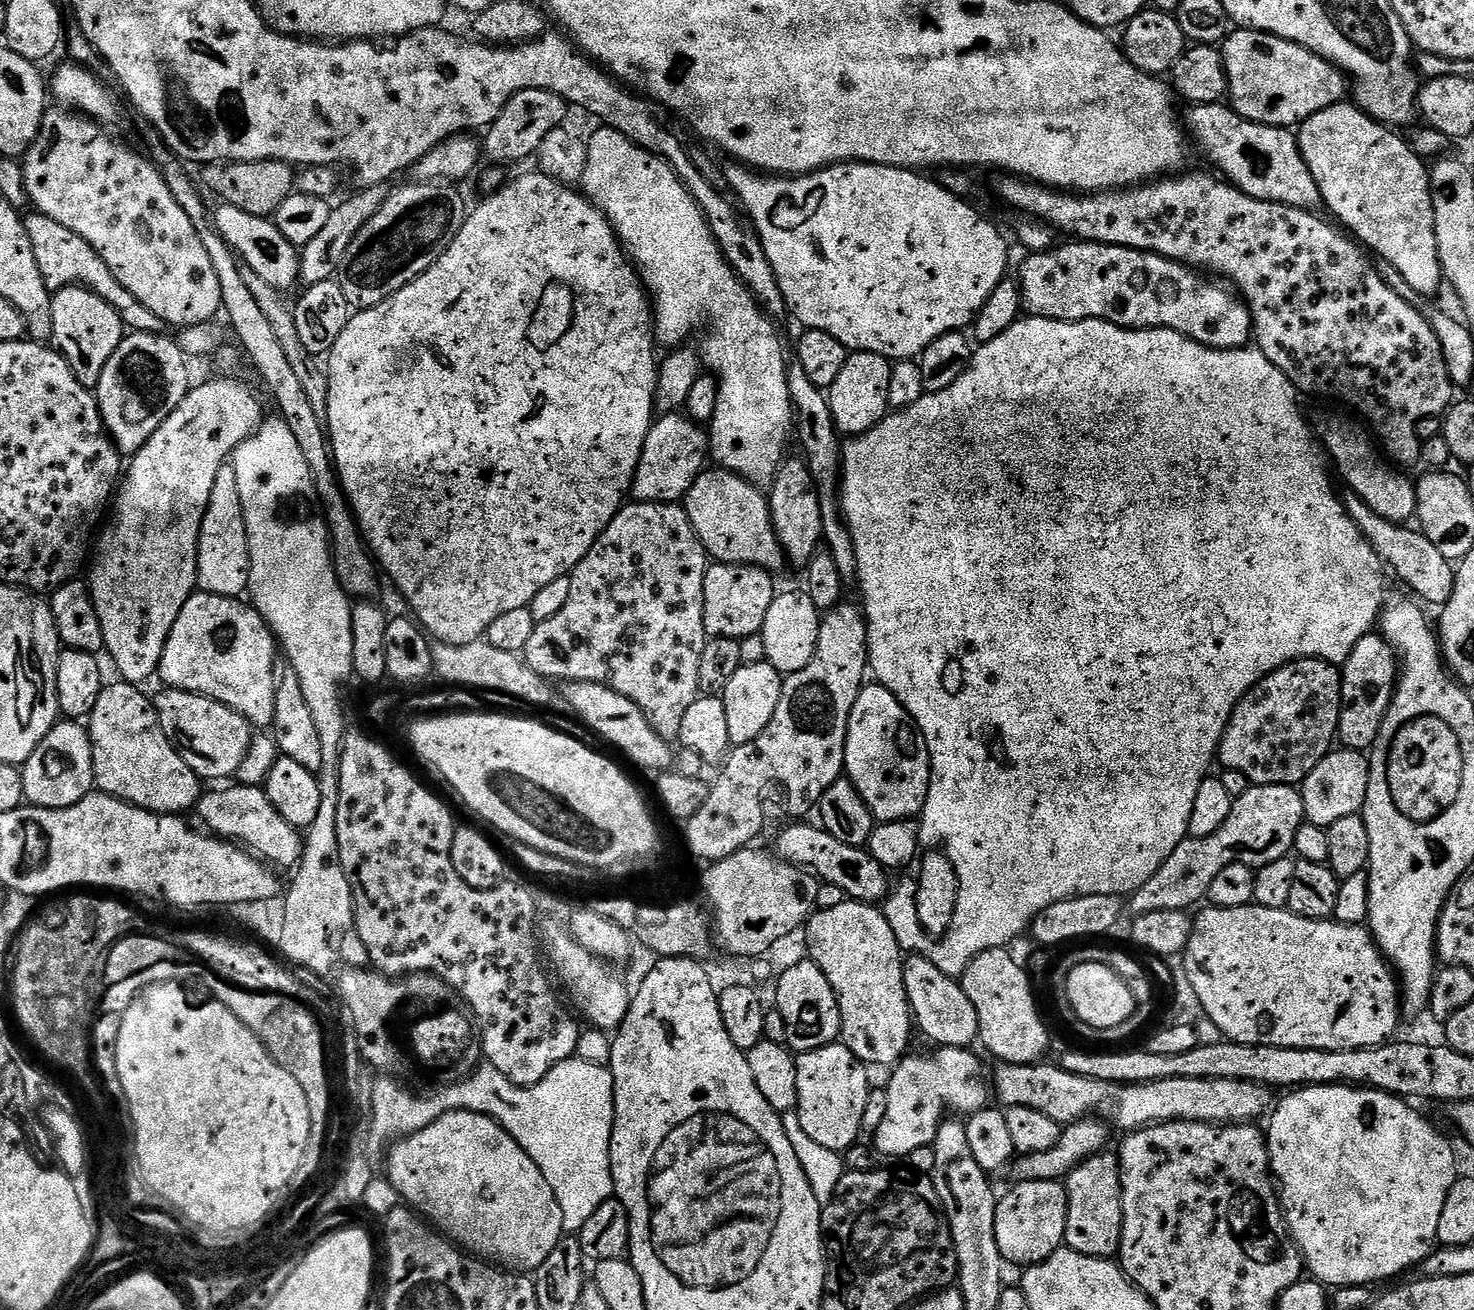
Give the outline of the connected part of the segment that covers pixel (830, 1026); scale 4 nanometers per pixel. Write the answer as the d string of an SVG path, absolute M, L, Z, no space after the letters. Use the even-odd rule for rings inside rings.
M811 958L798 963L798 966L781 971L775 984L774 1008L782 1014L786 1022L787 1047L793 1053L809 1052L837 1043L840 1036L840 1003L836 1000L836 991L830 986L826 974L822 974L822 970Z

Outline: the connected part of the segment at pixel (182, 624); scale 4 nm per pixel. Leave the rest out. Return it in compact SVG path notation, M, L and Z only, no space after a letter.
M197 590L184 603L174 630L170 630L158 676L167 687L209 696L242 714L257 729L267 729L276 701L276 652L278 656L272 629L251 603Z

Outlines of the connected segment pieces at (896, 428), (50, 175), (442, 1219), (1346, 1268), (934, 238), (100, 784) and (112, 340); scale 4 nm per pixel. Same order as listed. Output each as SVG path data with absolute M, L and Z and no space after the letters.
M1025 315L1025 316L1024 316L1024 317L1023 317L1023 318L1021 318L1021 319L1018 319L1018 320L1016 320L1016 321L1015 321L1015 322L1014 322L1014 326L1010 326L1010 330L1006 330L1006 334L998 334L998 338L994 338L994 342L986 342L986 343L985 343L985 344L981 344L981 345L979 345L979 347L977 347L977 348L976 348L976 349L975 349L975 351L973 351L973 353L972 353L972 361L971 361L971 362L970 362L970 366L969 366L969 367L968 367L968 369L967 369L967 370L966 370L966 374L962 374L962 378L958 378L958 382L954 382L954 386L946 386L946 390L938 390L938 391L937 391L937 392L925 392L925 394L924 394L924 396L923 396L923 397L922 397L922 398L918 398L918 402L914 402L914 406L906 406L906 407L905 407L905 408L901 408L901 409L899 409L899 410L896 410L896 411L893 411L893 412L892 412L892 413L891 413L891 414L889 414L889 415L887 415L887 416L885 416L885 417L884 417L884 421L882 421L882 423L881 423L881 424L879 424L879 425L878 425L878 426L874 426L874 427L873 427L873 428L871 428L871 429L870 429L870 430L869 430L869 432L867 432L867 434L866 434L866 435L864 435L864 436L858 436L858 437L855 437L855 438L852 438L852 439L849 439L849 440L848 440L848 441L847 441L847 443L845 443L845 444L844 444L844 445L843 445L843 448L842 448L842 479L841 479L841 481L840 481L840 504L841 504L841 505L842 505L842 506L843 506L843 507L844 507L844 517L845 517L845 519L847 519L847 520L848 520L848 529L849 529L849 530L850 530L850 534L851 534L851 535L852 535L852 537L853 537L853 538L854 538L854 554L858 554L858 570L857 570L857 571L856 571L856 578L857 578L857 581L858 581L858 592L861 592L861 594L862 594L862 595L864 595L864 600L863 600L863 599L862 599L862 611L863 611L863 613L864 613L864 619L865 619L865 620L867 620L867 621L868 621L868 663L869 663L869 665L870 665L870 672L871 672L871 675L872 675L872 672L873 672L873 674L874 674L874 675L876 675L876 676L873 676L873 677L875 677L875 679L876 679L876 680L877 680L877 681L878 681L878 682L879 682L879 683L880 683L880 684L881 684L881 685L882 685L882 686L883 686L883 687L884 687L884 688L885 688L885 689L886 689L886 690L890 690L890 691L891 691L891 692L892 692L892 693L893 693L893 694L894 694L894 698L898 698L898 702L902 702L902 706L903 706L903 707L904 707L904 708L905 708L905 709L906 709L906 710L907 710L907 711L908 711L908 712L909 712L909 714L911 714L911 716L912 716L912 720L913 720L913 721L914 721L914 722L915 722L915 724L916 724L916 726L917 726L917 728L919 728L919 730L920 730L920 734L921 734L921 736L923 736L923 737L924 737L924 741L925 741L925 742L926 742L926 746L927 746L927 747L928 747L928 753L929 753L929 754L930 754L930 762L931 762L931 763L932 763L932 773L931 773L931 774L930 774L930 786L929 786L929 787L928 787L928 793L927 793L927 794L926 794L926 802L925 802L925 803L924 803L924 809L922 809L922 811L920 811L920 814L919 814L919 817L918 817L918 823L919 823L919 825L920 825L920 842L921 842L921 845L923 845L923 847L924 847L924 848L925 848L925 849L928 849L928 850L939 850L939 851L941 851L941 852L943 852L943 854L944 854L944 856L945 856L945 857L946 857L946 858L950 858L950 862L951 862L951 863L952 863L952 865L953 865L953 866L954 866L954 870L955 870L955 871L956 871L956 873L957 873L957 874L958 874L958 882L959 882L959 883L960 883L960 889L959 889L959 890L958 890L958 906L957 906L957 907L956 907L956 913L955 913L955 914L954 914L954 922L950 922L950 930L949 930L949 931L948 931L948 932L947 932L947 934L946 934L946 935L945 935L945 936L942 936L942 937L939 937L939 938L933 938L933 937L931 937L931 936L929 936L929 935L928 935L928 932L927 932L927 930L926 930L926 929L924 929L924 927L923 927L923 926L922 926L922 922L918 922L918 914L917 914L917 913L916 913L916 912L915 912L915 910L908 910L908 912L904 912L904 900L903 900L903 898L902 898L902 897L900 897L900 895L902 895L902 894L903 894L903 892L904 892L904 888L903 888L903 886L902 886L902 885L900 885L900 884L896 884L896 883L893 883L893 884L892 884L892 885L891 885L891 888L890 888L890 891L889 891L889 893L888 893L888 895L887 895L887 896L885 896L885 897L884 897L884 899L883 899L883 901L882 901L882 911L883 911L883 913L884 913L884 917L885 917L885 918L886 918L886 922L890 922L890 930L894 930L894 938L898 938L898 946L899 946L899 947L900 947L900 950L901 950L901 953L904 953L904 954L915 954L915 955L917 955L917 956L925 956L925 958L926 958L926 959L928 959L928 960L929 960L929 961L930 961L930 962L934 962L934 966L938 966L938 970L942 970L942 974L946 974L946 975L947 975L947 976L950 976L950 977L953 977L953 978L960 978L960 977L963 977L963 975L964 975L964 972L965 972L965 971L966 971L966 969L968 969L968 964L969 964L969 962L970 962L970 961L972 961L972 959L974 959L974 957L975 957L975 956L977 956L977 955L978 955L978 954L982 954L982 953L983 953L983 952L985 952L985 951L986 951L986 950L994 950L994 949L995 949L995 948L1008 948L1008 947L1009 947L1009 945L1011 945L1011 943L1010 943L1010 942L1011 942L1011 940L1016 940L1016 939L1018 939L1018 938L1019 938L1019 936L1020 936L1020 935L1022 935L1022 934L1023 934L1023 932L1024 932L1024 935L1025 935L1025 933L1027 933L1027 932L1028 932L1028 931L1029 931L1029 929L1031 929L1031 926L1032 926L1032 922L1033 922L1033 920L1035 920L1035 919L1036 919L1036 915L1038 915L1038 913L1039 913L1039 912L1041 912L1041 911L1042 911L1042 910L1046 910L1046 908L1047 908L1047 907L1048 907L1048 906L1054 906L1054 902L1062 902L1062 901L1063 901L1063 900L1069 900L1069 899L1070 899L1070 898L1074 898L1074 897L1075 897L1075 896L1089 896L1089 895L1090 895L1090 894L1110 894L1110 895L1111 895L1111 896L1119 896L1119 897L1121 897L1121 898L1128 898L1128 897L1131 897L1131 895L1132 895L1132 893L1134 893L1134 892L1136 892L1136 891L1137 891L1137 890L1138 890L1138 889L1140 889L1140 887L1142 887L1142 886L1143 886L1143 885L1144 885L1144 884L1145 884L1145 883L1146 883L1146 882L1150 882L1150 878L1154 878L1154 874L1158 874L1158 870L1159 870L1159 869L1160 869L1160 868L1161 868L1161 866L1163 866L1163 864L1164 864L1164 863L1165 863L1165 862L1166 862L1166 858L1170 858L1170 854L1174 854L1174 850L1175 850L1175 849L1176 849L1176 847L1178 847L1178 845L1179 845L1179 844L1180 844L1180 843L1182 843L1182 842L1183 842L1183 840L1184 840L1184 839L1185 839L1185 838L1186 838L1186 837L1187 837L1187 836L1188 836L1188 823L1189 823L1189 822L1190 822L1190 813L1191 813L1191 812L1192 812L1192 811L1193 811L1193 810L1194 810L1194 797L1195 797L1195 796L1196 796L1196 795L1198 795L1198 786L1199 786L1199 785L1200 785L1200 784L1201 784L1201 782L1202 782L1202 781L1204 781L1204 777L1205 777L1205 776L1207 776L1207 775L1209 775L1209 772L1210 772L1210 769L1211 769L1211 768L1208 768L1208 767L1210 767L1210 766L1211 766L1211 764L1212 764L1212 760L1213 760L1213 764L1214 764L1214 761L1215 761L1215 760L1216 760L1216 759L1217 759L1217 756L1218 756L1218 753L1219 753L1219 750L1220 750L1220 739L1221 739L1221 738L1222 738L1222 737L1224 737L1224 731L1226 731L1226 729L1228 729L1228 723L1229 723L1229 722L1230 722L1230 718L1231 718L1231 717L1232 717L1232 715L1233 715L1233 714L1234 714L1234 710L1235 710L1235 709L1236 709L1236 708L1237 708L1237 706L1238 706L1238 705L1239 705L1239 704L1240 704L1240 700L1241 700L1241 698L1243 698L1243 696L1244 696L1244 695L1246 695L1246 694L1247 694L1247 693L1248 693L1248 692L1249 692L1249 691L1250 691L1250 689L1252 689L1252 688L1253 688L1253 687L1254 687L1254 686L1258 686L1258 682L1262 682L1262 681L1263 681L1263 680L1265 680L1265 678L1266 678L1266 677L1267 677L1267 676L1268 676L1268 675L1270 675L1270 674L1271 674L1271 672L1277 672L1277 671L1278 671L1278 669L1279 669L1279 668L1281 668L1281 667L1282 667L1282 666L1286 666L1286 665L1287 665L1287 664L1292 664L1292 663L1293 663L1293 662L1295 662L1295 660L1324 660L1324 661L1325 661L1325 662L1326 662L1326 663L1328 663L1328 664L1335 664L1335 665L1337 665L1337 666L1343 666L1343 664L1344 664L1344 663L1345 663L1345 662L1346 662L1346 661L1347 661L1347 660L1348 660L1348 659L1349 659L1349 658L1350 658L1350 654L1351 654L1351 653L1352 653L1352 651L1353 651L1353 650L1354 650L1354 646L1358 646L1358 642L1362 642L1362 638L1363 638L1363 637L1364 637L1364 636L1366 636L1366 635L1369 635L1369 633L1371 633L1371 632L1372 632L1372 631L1373 631L1373 629L1375 629L1375 628L1376 628L1376 627L1377 627L1377 624L1378 624L1378 621L1379 621L1379 618L1380 618L1380 613L1381 613L1381 612L1383 612L1383 611L1384 611L1384 605L1385 605L1385 603L1386 603L1386 595L1385 595L1385 596L1384 596L1384 572L1385 572L1385 573L1386 573L1386 565L1385 565L1385 563L1384 563L1384 561L1382 561L1382 560L1380 560L1380 559L1379 559L1379 558L1378 558L1378 554L1377 554L1377 553L1376 553L1376 552L1375 552L1375 551L1374 551L1374 550L1373 550L1373 549L1372 549L1372 547L1371 547L1371 546L1370 546L1370 542L1366 542L1366 541L1365 541L1365 540L1364 540L1364 535L1362 535L1362 534L1361 534L1361 533L1360 533L1360 531L1359 531L1359 530L1358 530L1358 526L1354 526L1354 522L1353 522L1353 521L1352 521L1352 519L1351 519L1351 518L1350 518L1350 514L1346 514L1346 510L1345 510L1345 509L1344 509L1344 504L1343 504L1343 503L1342 503L1342 502L1341 502L1341 501L1340 501L1340 498L1339 498L1339 495L1338 495L1338 492L1337 492L1337 489L1335 489L1335 490L1334 490L1334 489L1332 489L1332 480L1331 480L1331 478L1330 478L1330 477L1328 477L1328 472L1327 472L1327 470L1326 470L1326 469L1324 469L1324 460L1325 460L1325 457L1324 457L1324 456L1323 456L1323 455L1322 455L1322 448L1321 448L1321 445L1320 445L1320 444L1319 444L1319 443L1318 443L1318 440L1317 440L1317 437L1316 437L1316 440L1315 440L1315 438L1314 438L1314 437L1312 437L1312 432L1311 432L1311 430L1310 430L1310 429L1308 429L1308 424L1307 424L1307 422L1306 422L1306 421L1304 421L1304 416L1303 416L1303 414L1302 414L1302 413L1300 413L1300 404L1299 404L1299 402L1298 402L1298 401L1296 401L1296 399L1298 399L1298 393L1297 393L1297 390L1296 390L1296 388L1295 388L1295 387L1294 387L1294 385L1292 385L1292 383L1291 383L1291 382L1290 382L1290 378L1286 378L1286 374L1282 374L1282 370L1278 370L1278 366L1274 366L1274 362L1270 362L1270 358L1266 358L1266 354L1262 354L1262 353L1261 353L1261 352L1260 352L1260 349L1259 349L1259 348L1257 348L1257 347L1255 347L1255 346L1245 346L1245 347L1243 347L1243 348L1207 348L1207 347L1206 347L1206 345L1205 345L1205 344L1199 344L1199 343L1198 343L1198 342L1194 342L1194 341L1193 341L1193 340L1191 340L1191 339L1190 339L1190 338L1186 338L1186 337L1185 337L1185 336L1183 336L1183 335L1182 335L1182 334L1178 334L1178 333L1177 333L1177 332L1175 332L1175 331L1174 331L1174 330L1170 330L1170 329L1169 329L1169 328L1120 328L1120 327L1119 327L1119 326L1118 326L1118 325L1117 325L1117 324L1111 324L1111 323L1110 323L1110 322L1106 322L1106 321L1105 321L1105 320L1047 320L1047 319L1046 319L1046 318L1042 318L1042 317L1041 317L1041 316L1029 316L1029 315Z
M49 107L44 113L40 133L22 157L25 188L35 211L54 218L58 226L74 230L78 238L90 242L94 250L110 266L114 278L173 329L181 330L215 321L221 311L222 289L213 263L202 244L198 231L187 218L182 206L174 200L163 174L143 151L135 152L111 136L105 125L83 114Z
M447 1112L442 1114L442 1118L430 1122L430 1126L418 1130L413 1136L405 1136L395 1141L387 1156L388 1173L386 1173L386 1179L396 1188L401 1201L415 1209L425 1221L435 1225L447 1239L455 1242L461 1249L467 1250L477 1258L483 1258L493 1265L517 1274L532 1274L535 1273L538 1266L542 1266L542 1262L546 1262L546 1258L550 1258L550 1250L554 1250L554 1246L558 1246L558 1242L563 1240L566 1235L562 1226L562 1206L558 1206L558 1198L554 1198L554 1190L550 1190L550 1182L546 1182L542 1170L538 1170L538 1166L532 1161L530 1154L526 1154L526 1150L522 1150L522 1146L518 1146L515 1138L501 1124L497 1124L488 1116L483 1116L481 1112Z
M1317 1084L1289 1091L1285 1096L1288 1097L1281 1104L1279 1101L1275 1105L1271 1113L1272 1121L1266 1127L1268 1163L1271 1175L1278 1185L1280 1202L1284 1205L1284 1217L1292 1231L1292 1241L1299 1246L1300 1253L1304 1256L1305 1269L1310 1273L1311 1279L1320 1281L1332 1290L1349 1286L1376 1286L1379 1280L1392 1280L1415 1264L1416 1267L1423 1265L1425 1258L1432 1255L1437 1247L1442 1206L1446 1206L1446 1194L1450 1194L1450 1186L1454 1186L1458 1179L1456 1152L1452 1149L1451 1142L1426 1117L1419 1116L1407 1099L1391 1096L1389 1092L1378 1092L1363 1086Z
M732 162L724 168L728 187L736 191L735 199L742 205L743 211L748 211L747 219L754 225L754 231L759 236L766 250L766 258L770 258L770 266L774 266L774 274L778 278L778 286L788 304L788 312L796 315L804 323L805 329L822 330L826 334L834 334L842 346L852 352L873 352L884 356L890 361L916 360L934 342L934 338L942 338L947 332L958 332L975 321L986 306L990 294L1009 275L1008 244L1004 236L973 206L967 199L960 199L936 183L935 179L927 178L916 170L906 168L891 168L885 164L862 164L845 162L810 172L806 176L774 176L761 174L747 166Z
M123 682L109 683L100 692L98 702L94 702L92 715L87 717L88 737L92 740L92 761L94 762L95 787L108 796L117 796L147 812L161 814L188 814L197 807L202 795L202 781L178 754L176 747L169 742L160 725L156 705L143 696L135 684Z
M73 286L53 295L51 339L66 362L70 362L70 370L74 370L74 378L78 378L82 386L95 389L98 378L102 378L102 370L106 370L106 362L110 362L110 354L118 350L125 335L124 320L114 306L90 289Z

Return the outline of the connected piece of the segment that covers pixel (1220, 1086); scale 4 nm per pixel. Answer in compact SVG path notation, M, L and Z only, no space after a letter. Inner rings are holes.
M997 1063L996 1073L991 1073L990 1076L995 1099L997 1096L1005 1109L1030 1106L1030 1110L1038 1110L1046 1114L1046 1118L1054 1118L1054 1122L1061 1126L1074 1124L1077 1120L1095 1114L1107 1121L1113 1129L1124 1128L1125 1133L1148 1128L1151 1124L1169 1124L1171 1120L1193 1120L1219 1125L1247 1124L1259 1121L1259 1116L1264 1111L1267 1113L1274 1104L1273 1089L1241 1080L1174 1078L1151 1080L1149 1084L1111 1084L1070 1074L1065 1068L1048 1063Z

